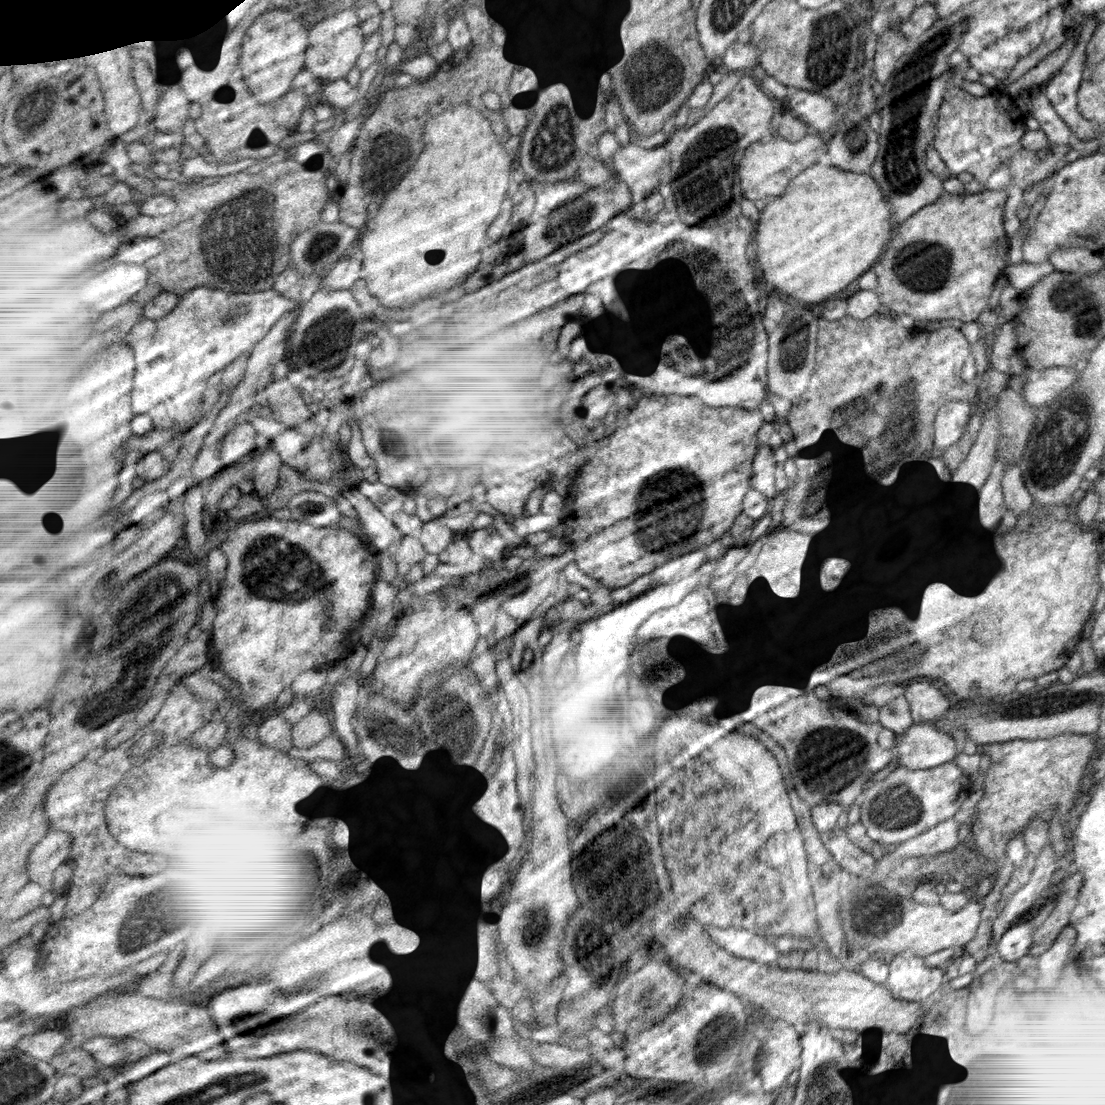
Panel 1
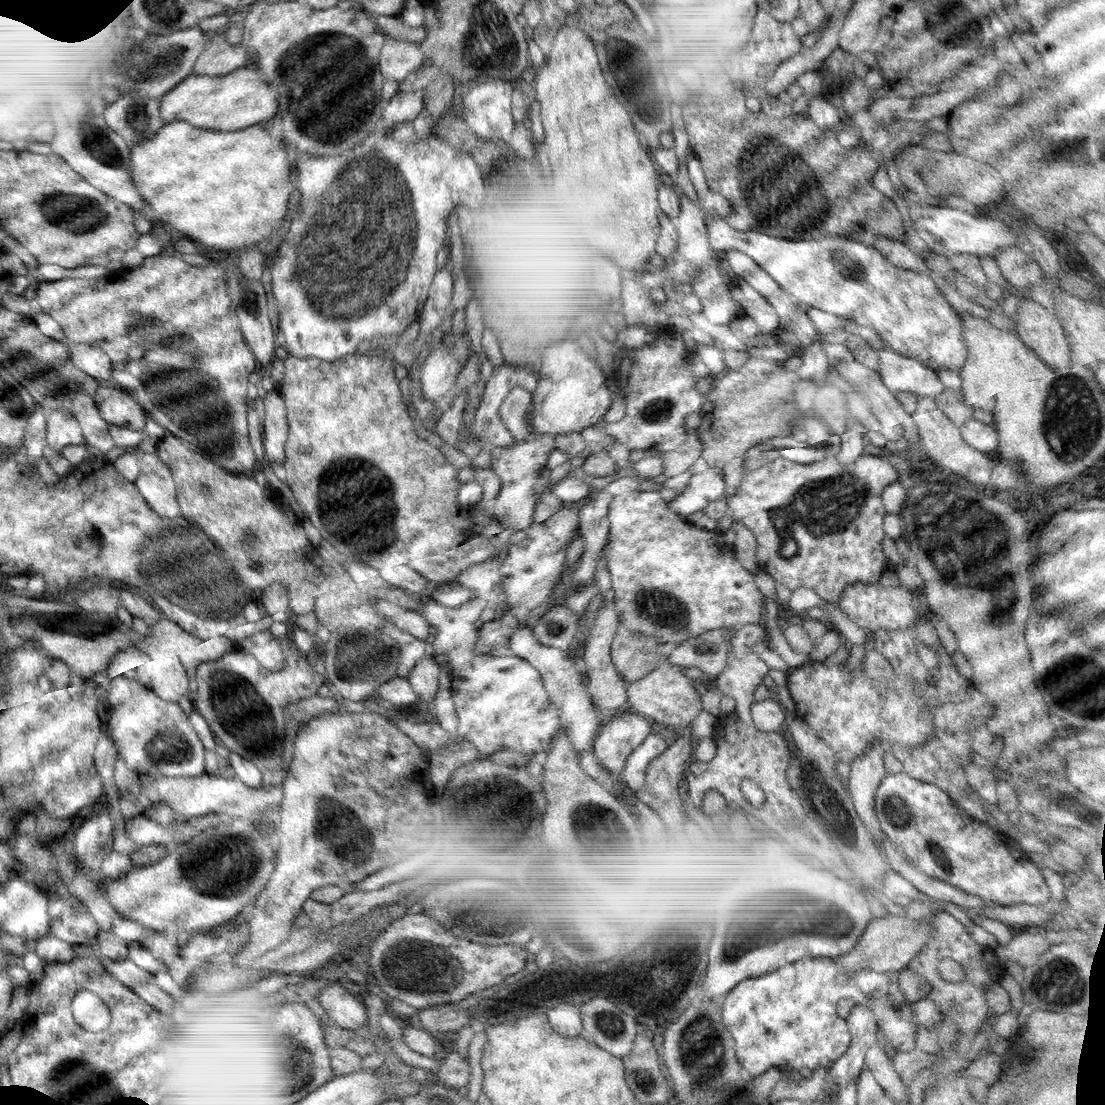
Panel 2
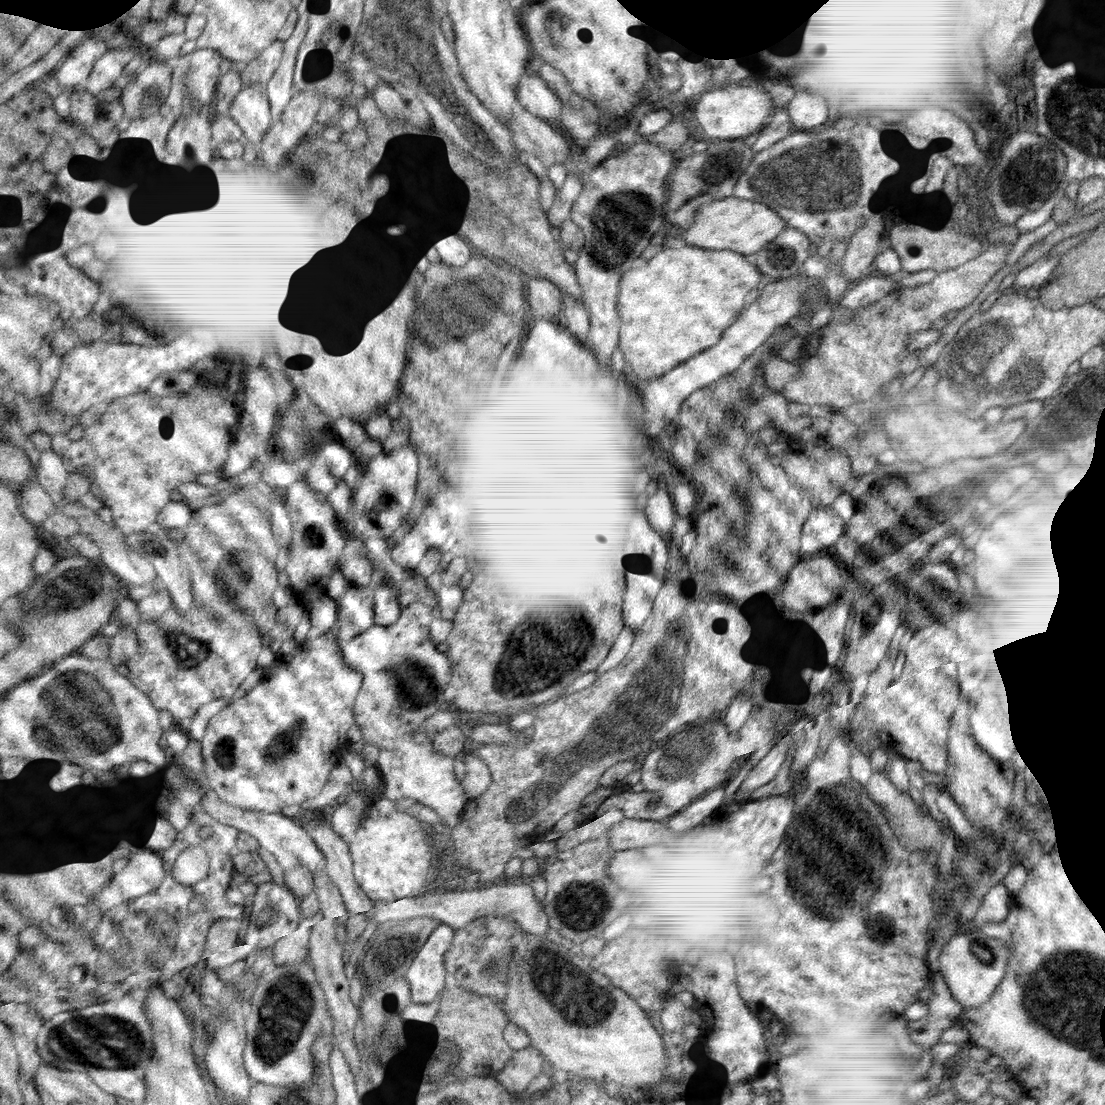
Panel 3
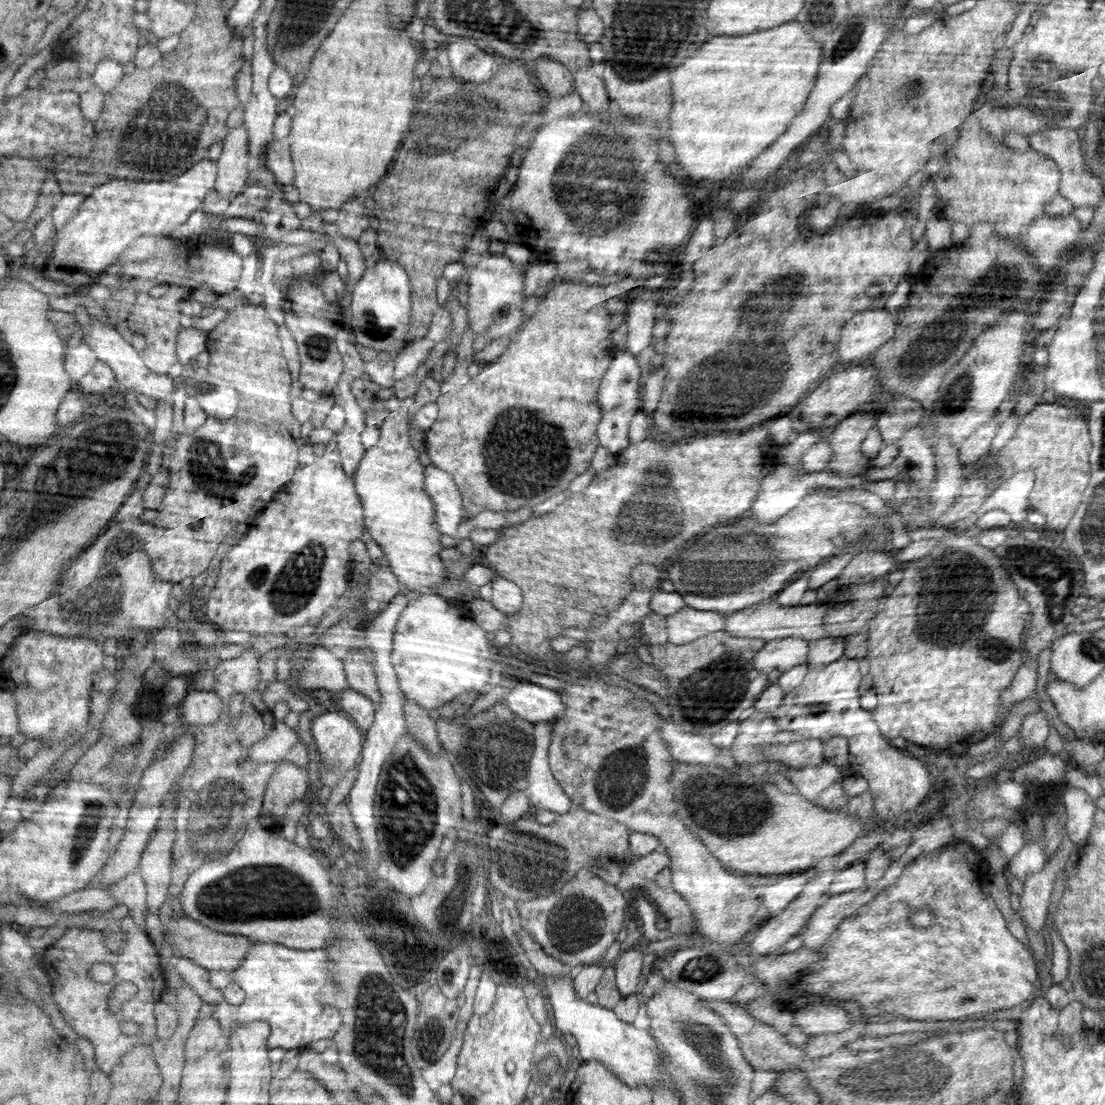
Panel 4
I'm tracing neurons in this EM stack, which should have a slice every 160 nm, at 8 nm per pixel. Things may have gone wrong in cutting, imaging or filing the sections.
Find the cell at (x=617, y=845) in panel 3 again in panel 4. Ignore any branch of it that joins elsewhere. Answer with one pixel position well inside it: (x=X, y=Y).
(x=772, y=622)

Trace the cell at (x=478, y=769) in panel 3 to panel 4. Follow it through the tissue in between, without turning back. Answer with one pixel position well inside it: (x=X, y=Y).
(x=506, y=592)

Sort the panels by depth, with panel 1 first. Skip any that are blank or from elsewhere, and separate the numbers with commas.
1, 2, 4, 3

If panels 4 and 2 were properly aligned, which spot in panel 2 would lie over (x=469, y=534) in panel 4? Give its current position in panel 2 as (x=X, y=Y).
(x=452, y=602)

